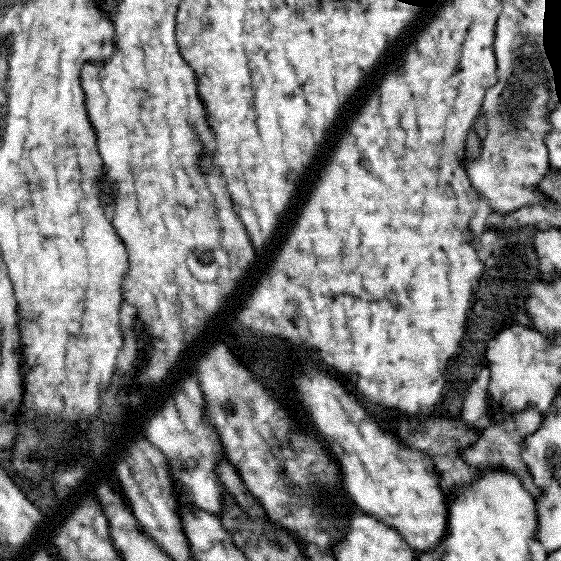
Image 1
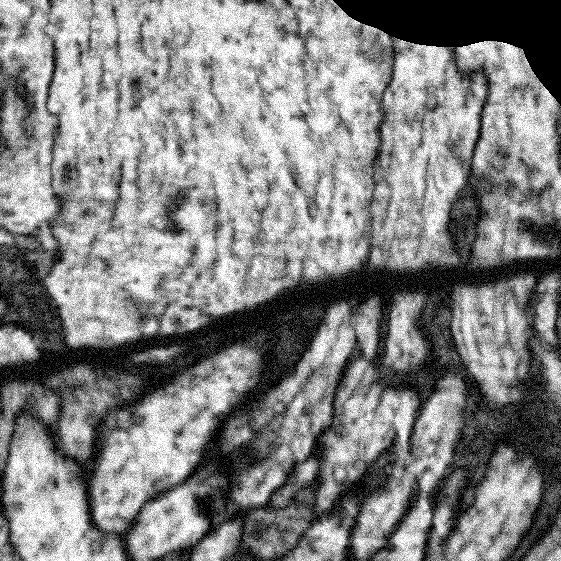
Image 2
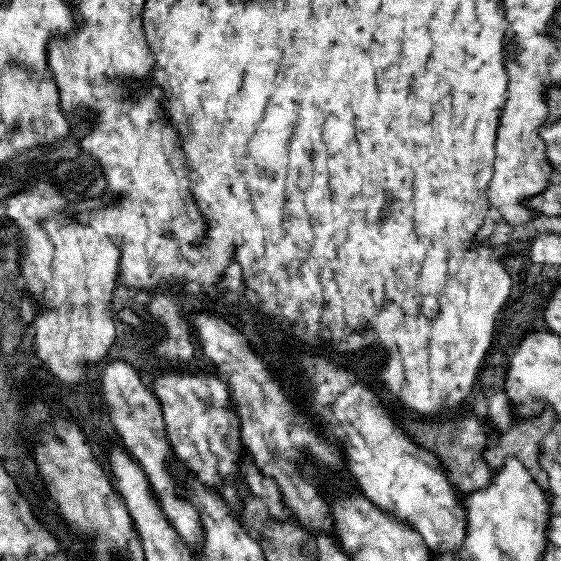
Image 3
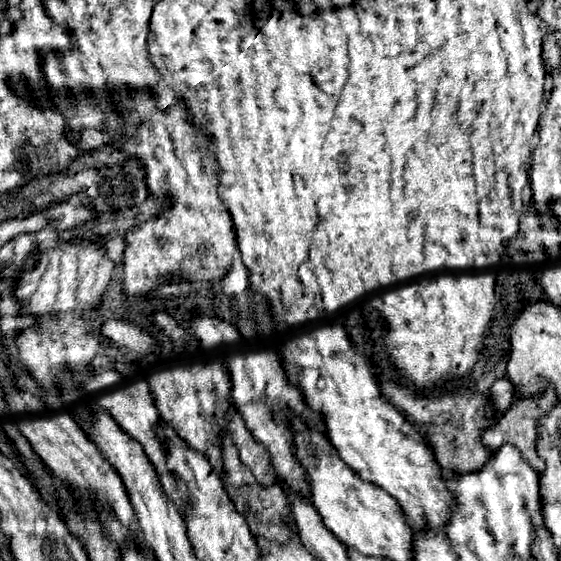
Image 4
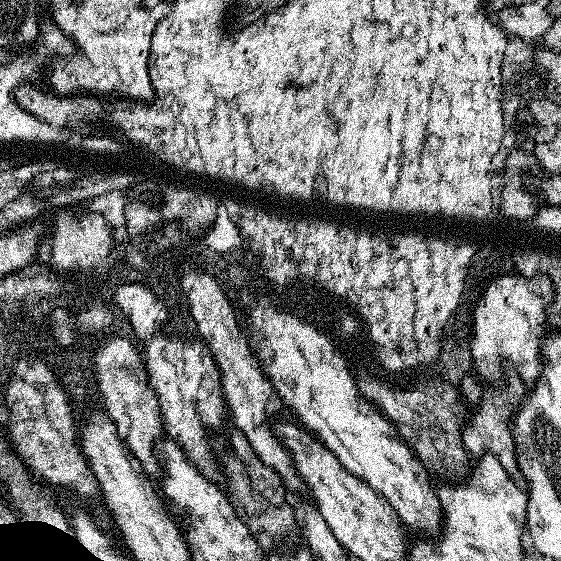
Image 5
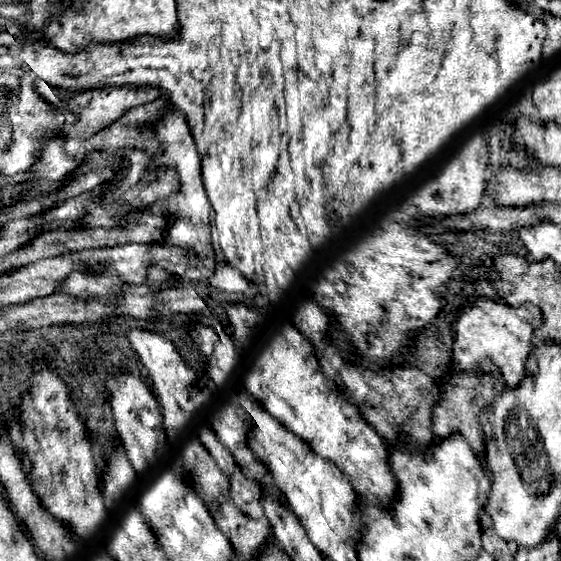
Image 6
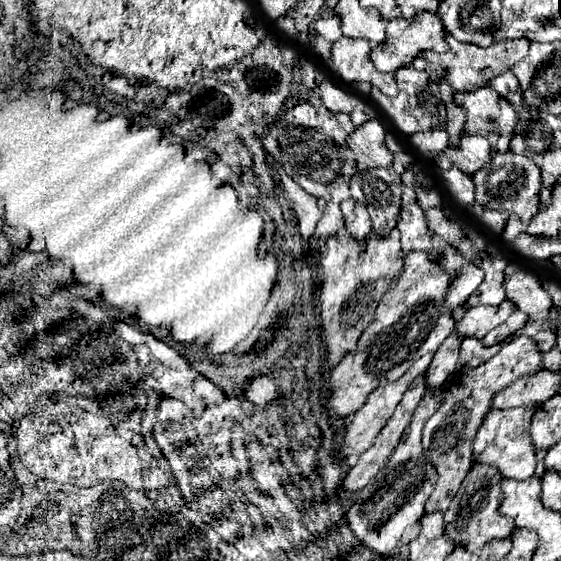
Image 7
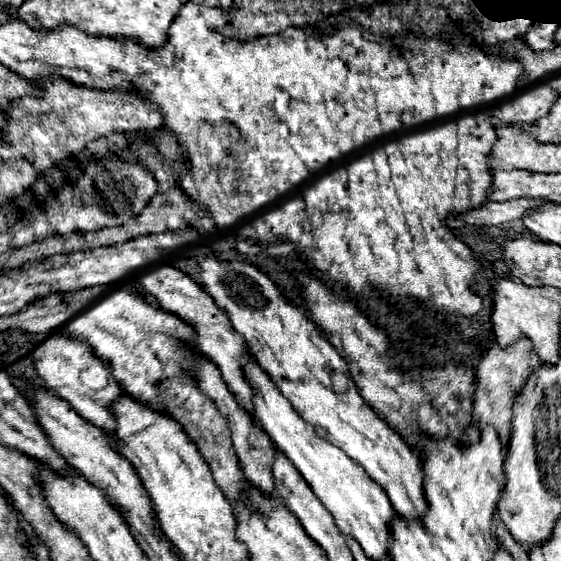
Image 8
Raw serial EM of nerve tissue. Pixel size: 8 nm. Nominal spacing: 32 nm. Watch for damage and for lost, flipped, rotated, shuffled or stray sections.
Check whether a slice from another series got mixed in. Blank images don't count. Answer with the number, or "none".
7

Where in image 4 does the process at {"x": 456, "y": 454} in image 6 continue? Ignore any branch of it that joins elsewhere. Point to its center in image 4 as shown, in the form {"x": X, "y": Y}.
{"x": 495, "y": 523}

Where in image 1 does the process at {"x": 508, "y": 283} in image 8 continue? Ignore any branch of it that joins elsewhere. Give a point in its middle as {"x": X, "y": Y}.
{"x": 526, "y": 368}

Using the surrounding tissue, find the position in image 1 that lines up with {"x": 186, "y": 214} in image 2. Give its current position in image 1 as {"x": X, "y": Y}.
{"x": 363, "y": 180}

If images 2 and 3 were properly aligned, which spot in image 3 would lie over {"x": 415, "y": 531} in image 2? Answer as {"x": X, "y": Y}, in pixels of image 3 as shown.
{"x": 152, "y": 533}

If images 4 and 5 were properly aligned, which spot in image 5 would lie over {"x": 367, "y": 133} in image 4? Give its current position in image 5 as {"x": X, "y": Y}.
{"x": 343, "y": 141}

